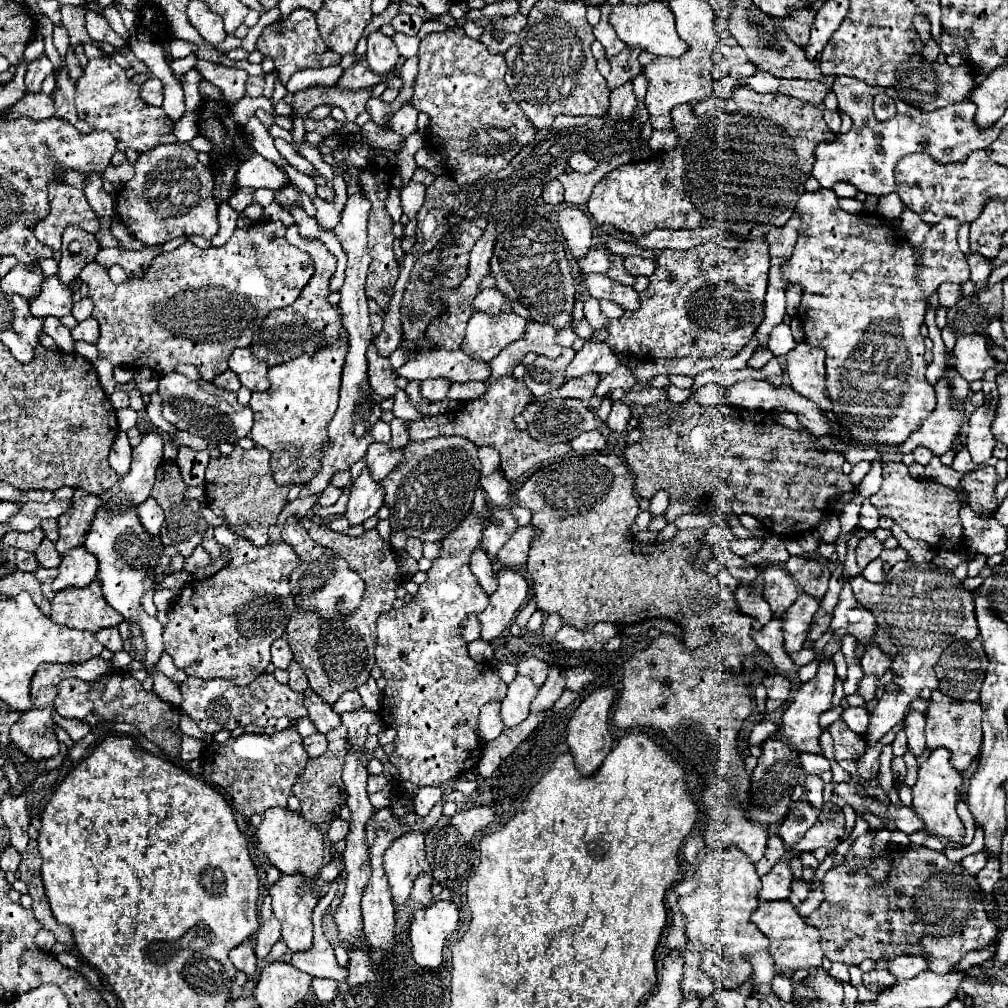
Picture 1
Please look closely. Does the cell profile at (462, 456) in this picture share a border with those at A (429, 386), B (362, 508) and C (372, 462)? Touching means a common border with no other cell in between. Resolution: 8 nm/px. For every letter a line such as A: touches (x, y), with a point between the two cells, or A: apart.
A: apart
B: touches (382, 491)
C: touches (395, 466)

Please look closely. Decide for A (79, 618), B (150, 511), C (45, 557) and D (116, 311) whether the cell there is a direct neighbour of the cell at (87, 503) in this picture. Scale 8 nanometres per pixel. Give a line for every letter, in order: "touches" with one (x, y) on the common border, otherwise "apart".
A: apart
B: apart
C: touches (57, 549)
D: apart

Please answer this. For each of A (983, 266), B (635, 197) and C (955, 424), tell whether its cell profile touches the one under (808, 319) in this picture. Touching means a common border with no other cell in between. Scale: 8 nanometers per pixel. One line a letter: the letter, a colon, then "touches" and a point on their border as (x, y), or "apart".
A: touches (968, 267)
B: touches (797, 202)
C: touches (907, 437)

